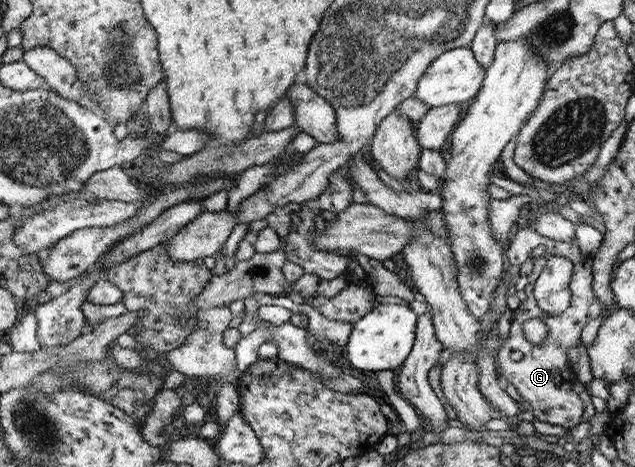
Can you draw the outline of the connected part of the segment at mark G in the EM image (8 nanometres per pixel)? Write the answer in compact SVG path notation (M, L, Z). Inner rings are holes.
M544 236L540 243L546 246L547 254L534 258L533 270L522 283L527 299L520 302L514 310L510 334L503 343L495 362L503 382L514 384L520 396L530 405L531 413L535 419L546 421L546 423L554 423L554 425L562 425L564 428L570 427L571 429L581 423L580 419L582 419L585 406L576 391L561 391L560 385L564 385L569 381L572 383L572 380L576 378L573 375L570 379L564 381L564 377L562 377L562 373L570 375L570 372L572 372L566 354L570 348L574 348L582 340L582 329L586 327L586 323L590 323L592 319L596 319L600 315L601 303L593 292L592 254L580 251L575 239L572 241L554 241ZM556 255L569 259L573 265L572 279L569 285L571 302L566 311L563 311L560 315L551 316L535 308L533 286L536 278L544 269L547 258ZM532 318L540 318L549 329L548 338L538 346L530 344L530 341L524 338L522 331L523 323Z

